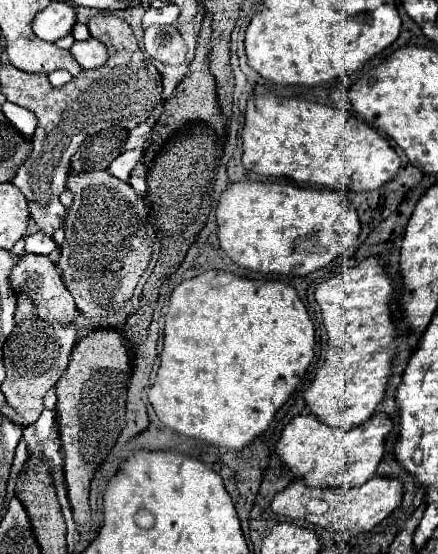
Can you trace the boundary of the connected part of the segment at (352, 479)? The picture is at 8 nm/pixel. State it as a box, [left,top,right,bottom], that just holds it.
[277,413,393,487]

